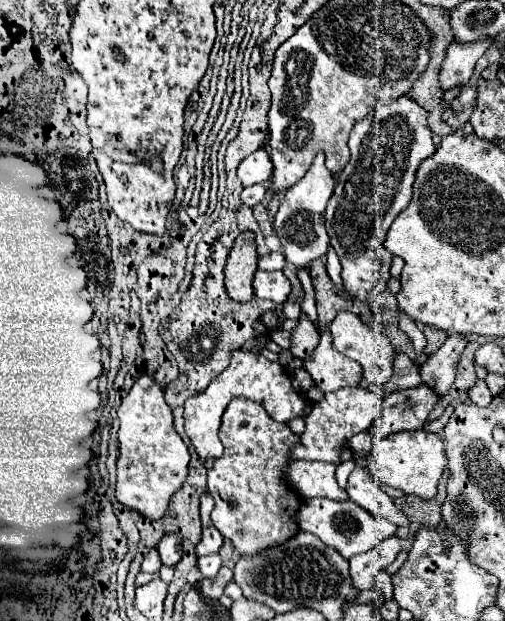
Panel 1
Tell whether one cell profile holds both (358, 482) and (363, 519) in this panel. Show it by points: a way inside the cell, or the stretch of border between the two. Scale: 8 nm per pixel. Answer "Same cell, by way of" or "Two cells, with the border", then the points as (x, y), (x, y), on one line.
Two cells, with the border (349, 500), (359, 505), (360, 508), (372, 513), (372, 516), (382, 517), (398, 528)

